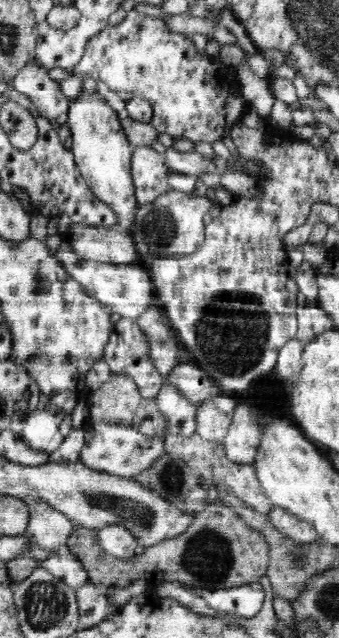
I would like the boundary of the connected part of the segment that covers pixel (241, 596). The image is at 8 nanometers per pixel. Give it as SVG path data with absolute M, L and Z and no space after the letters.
M260 582L237 586L227 590L211 591L201 588L185 587L192 594L197 595L215 611L220 613L235 613L239 617L252 618L261 611L265 596Z

